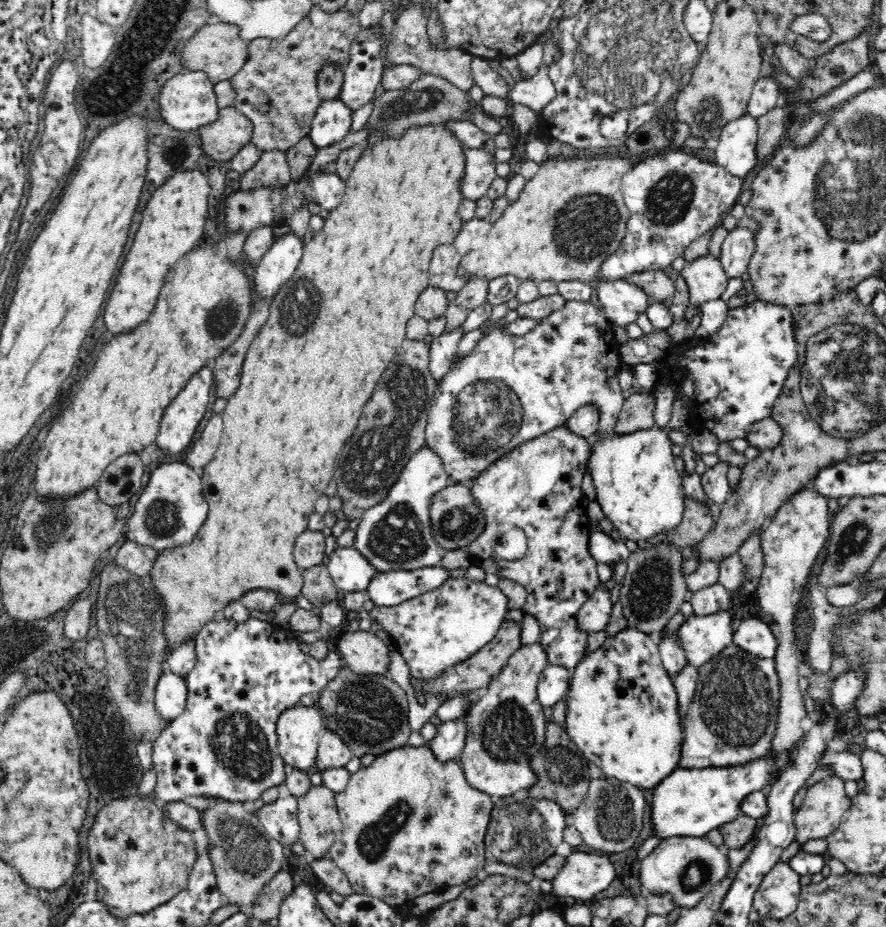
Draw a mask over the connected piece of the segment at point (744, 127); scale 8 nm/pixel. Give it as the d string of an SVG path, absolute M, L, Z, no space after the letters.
M745 115L728 122L718 137L716 164L744 180L758 162L757 134L757 120L752 116Z

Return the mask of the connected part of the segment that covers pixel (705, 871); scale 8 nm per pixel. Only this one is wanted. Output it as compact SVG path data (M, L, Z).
M714 835L702 837L670 837L659 840L656 848L640 862L639 881L648 893L669 895L678 908L691 909L708 894L712 887L724 880L730 870L728 855L721 846L716 846Z

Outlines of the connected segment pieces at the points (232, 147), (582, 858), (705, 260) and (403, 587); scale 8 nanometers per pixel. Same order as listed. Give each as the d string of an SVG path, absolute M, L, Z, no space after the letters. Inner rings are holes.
M232 106L220 109L214 122L197 131L202 153L227 165L237 150L251 142L253 124L247 116Z
M572 850L565 857L564 866L558 871L558 874L551 880L551 894L560 896L571 896L578 902L588 901L594 903L594 897L598 892L610 890L610 884L614 881L616 870L614 864L606 856L600 856L593 853Z
M711 255L687 263L680 273L688 285L689 304L698 307L708 300L720 298L729 281L720 259Z
M437 565L377 572L365 591L366 598L376 607L398 606L439 588L449 577L449 571Z

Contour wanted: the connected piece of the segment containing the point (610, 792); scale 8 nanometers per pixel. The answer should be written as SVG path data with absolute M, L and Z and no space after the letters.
M614 777L591 779L586 798L568 816L569 823L580 831L584 842L590 847L606 853L622 852L636 845L636 838L642 830L642 818L644 818L644 806L646 806L644 797L646 795L642 796L641 788L618 781Z

